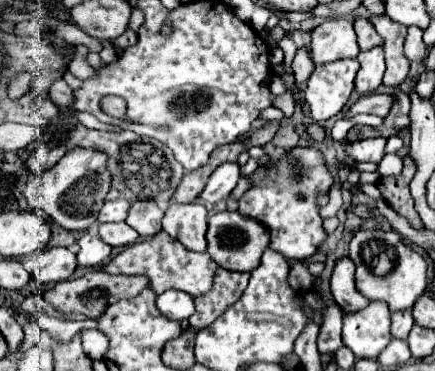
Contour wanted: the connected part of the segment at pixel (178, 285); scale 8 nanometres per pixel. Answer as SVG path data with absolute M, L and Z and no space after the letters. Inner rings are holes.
M160 230L152 238L146 238L142 242L128 246L126 250L122 250L108 264L104 264L102 270L104 268L108 274L144 274L150 280L148 288L154 290L156 294L176 288L176 290L182 290L182 292L196 298L196 296L202 296L210 290L212 280L214 280L214 270L218 268L218 264L206 252L204 254L190 252L176 238L170 238L170 234Z

